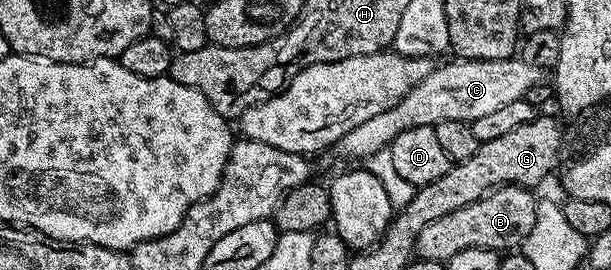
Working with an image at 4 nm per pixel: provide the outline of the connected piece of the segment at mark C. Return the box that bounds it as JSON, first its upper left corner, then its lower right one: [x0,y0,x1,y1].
[335,59,545,162]

